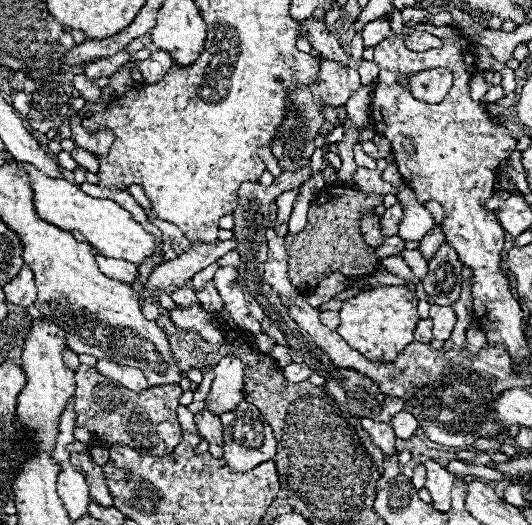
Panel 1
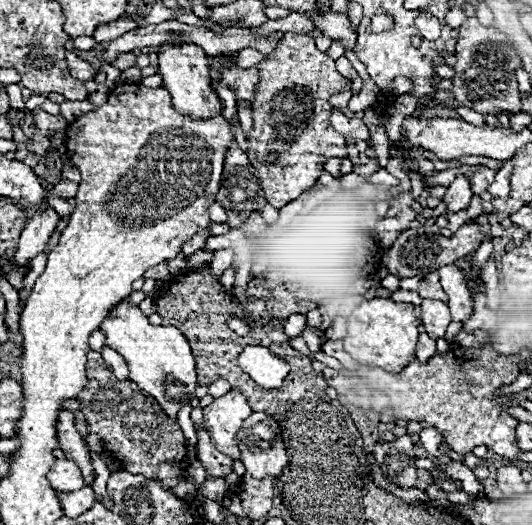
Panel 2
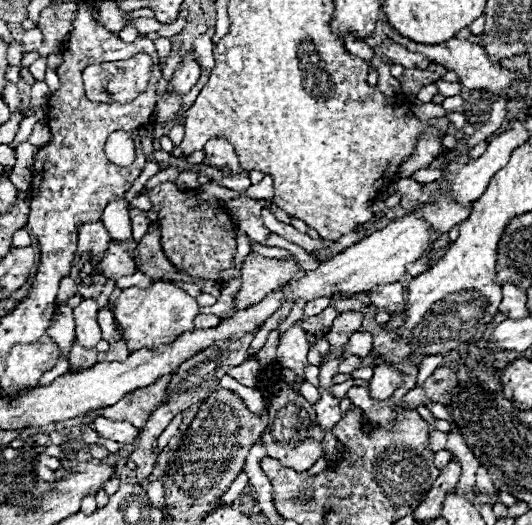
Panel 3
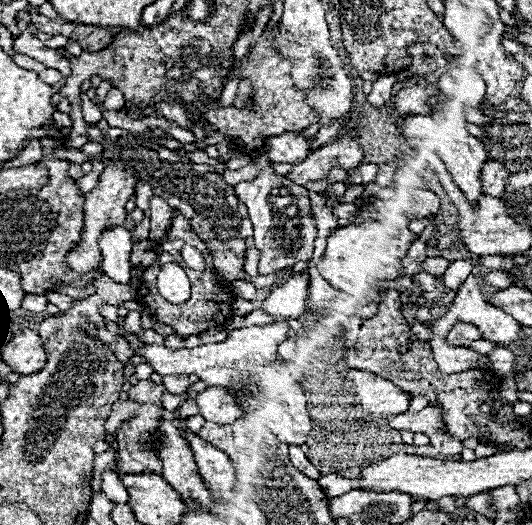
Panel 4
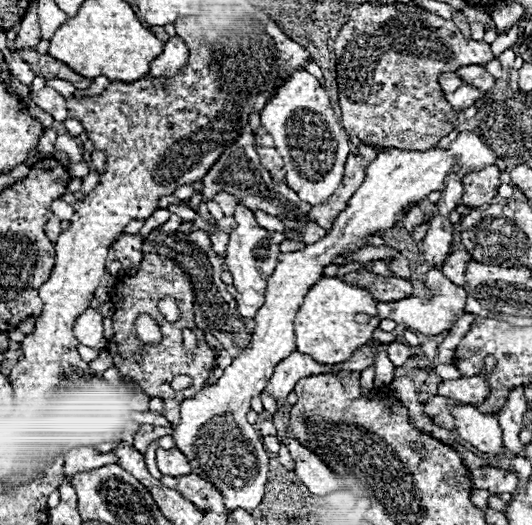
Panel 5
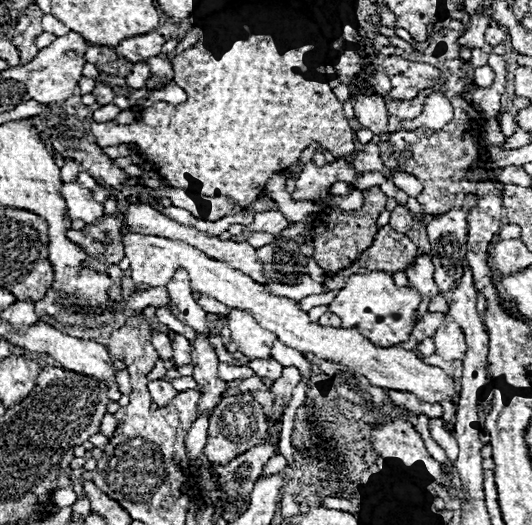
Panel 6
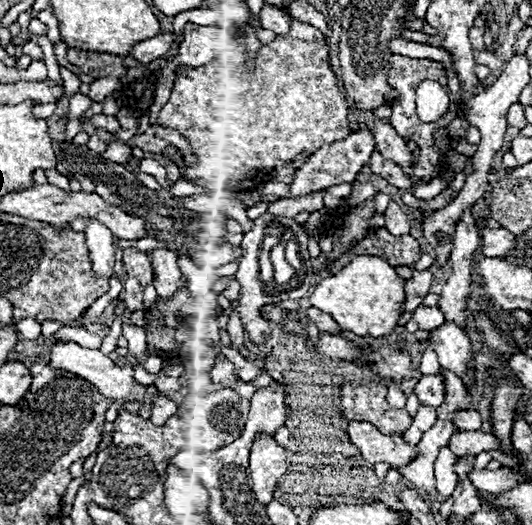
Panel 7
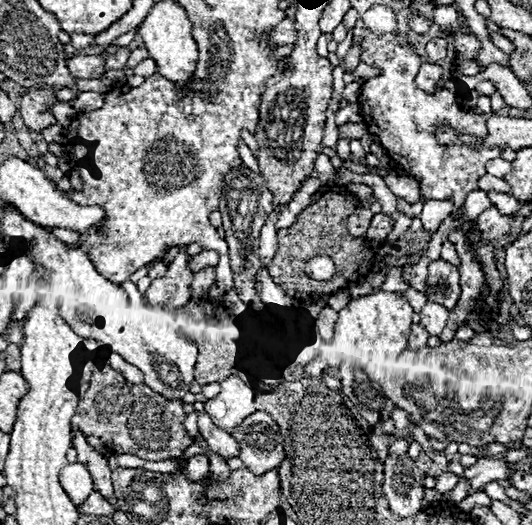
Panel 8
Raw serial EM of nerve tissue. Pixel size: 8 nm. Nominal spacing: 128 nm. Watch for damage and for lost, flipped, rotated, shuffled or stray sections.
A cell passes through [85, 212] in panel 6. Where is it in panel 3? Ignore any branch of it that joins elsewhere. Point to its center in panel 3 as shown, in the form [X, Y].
[470, 182]

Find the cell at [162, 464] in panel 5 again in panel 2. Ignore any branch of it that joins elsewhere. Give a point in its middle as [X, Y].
[262, 451]

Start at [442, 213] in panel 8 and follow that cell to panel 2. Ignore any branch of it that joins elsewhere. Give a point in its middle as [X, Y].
[459, 194]

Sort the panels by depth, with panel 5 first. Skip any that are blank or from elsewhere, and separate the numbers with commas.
5, 4, 7, 6, 3, 1, 8, 2

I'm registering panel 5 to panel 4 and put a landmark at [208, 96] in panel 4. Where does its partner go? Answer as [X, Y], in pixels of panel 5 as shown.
[197, 154]

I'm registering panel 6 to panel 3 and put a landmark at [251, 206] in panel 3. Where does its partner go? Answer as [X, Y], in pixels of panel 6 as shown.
[285, 205]

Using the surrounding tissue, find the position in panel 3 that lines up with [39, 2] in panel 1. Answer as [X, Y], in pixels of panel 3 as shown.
[492, 2]

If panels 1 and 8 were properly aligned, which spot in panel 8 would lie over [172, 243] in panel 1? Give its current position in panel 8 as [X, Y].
[165, 242]

